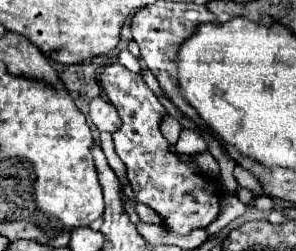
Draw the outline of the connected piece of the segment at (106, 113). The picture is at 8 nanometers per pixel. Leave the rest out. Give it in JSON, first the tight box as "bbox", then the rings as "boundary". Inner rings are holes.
{"bbox":[89,97,121,133],"boundary":[[[95,97],[89,103],[89,115],[91,121],[99,131],[115,133],[121,127],[121,117],[117,115],[117,109],[103,97]]]}

